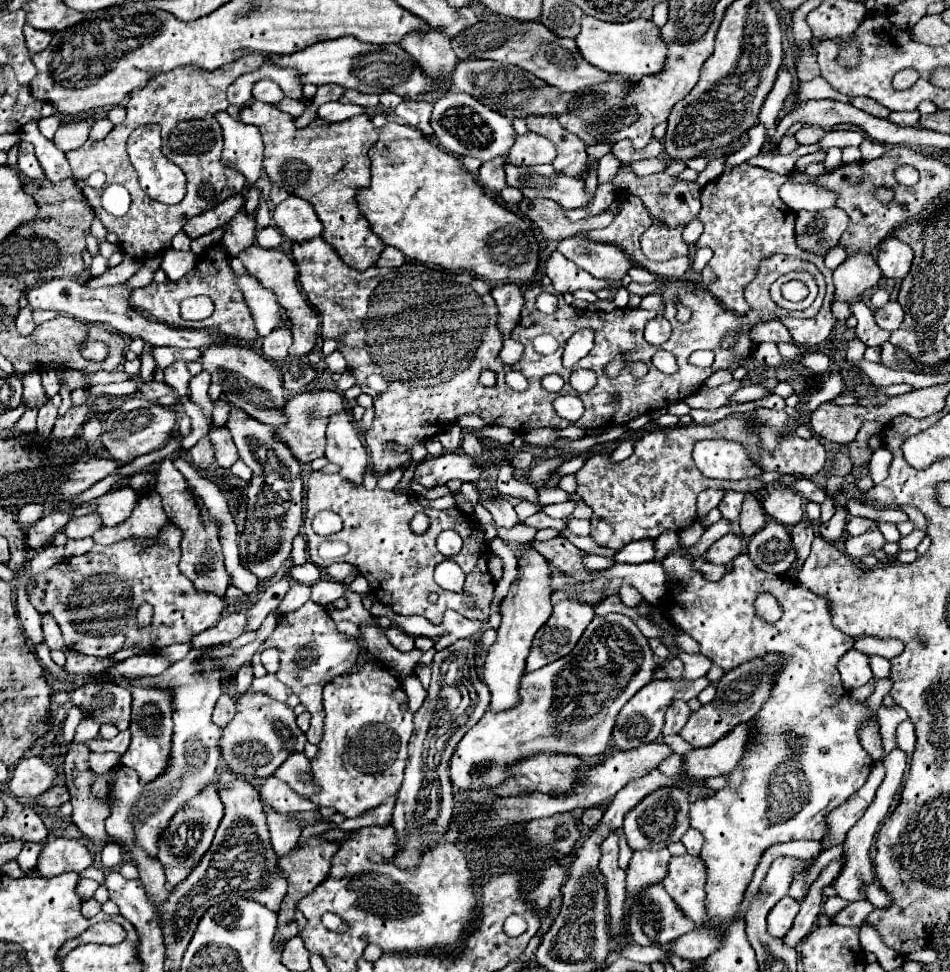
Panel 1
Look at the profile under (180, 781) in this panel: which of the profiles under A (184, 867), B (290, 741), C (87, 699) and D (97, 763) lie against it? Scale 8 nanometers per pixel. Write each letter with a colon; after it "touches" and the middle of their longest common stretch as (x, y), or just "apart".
A: touches (176, 812)
B: touches (219, 744)
C: touches (119, 683)
D: touches (105, 772)

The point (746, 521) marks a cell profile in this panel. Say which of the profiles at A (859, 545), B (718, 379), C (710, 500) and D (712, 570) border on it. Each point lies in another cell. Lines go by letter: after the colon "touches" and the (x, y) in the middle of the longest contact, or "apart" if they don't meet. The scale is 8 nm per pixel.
A: apart
B: apart
C: apart
D: apart

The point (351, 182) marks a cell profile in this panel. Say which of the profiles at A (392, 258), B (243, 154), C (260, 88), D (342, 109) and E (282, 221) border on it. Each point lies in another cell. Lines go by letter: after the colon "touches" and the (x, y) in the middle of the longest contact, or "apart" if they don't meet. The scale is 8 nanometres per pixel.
A: touches (379, 255)
B: touches (261, 138)
C: touches (264, 101)
D: touches (342, 120)
E: touches (313, 209)

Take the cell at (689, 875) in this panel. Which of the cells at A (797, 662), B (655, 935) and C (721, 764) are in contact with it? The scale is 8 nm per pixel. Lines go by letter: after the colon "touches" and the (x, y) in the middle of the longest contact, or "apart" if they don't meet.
A: touches (705, 887)
B: touches (677, 905)
C: apart

